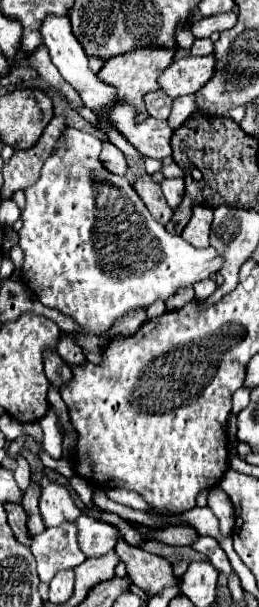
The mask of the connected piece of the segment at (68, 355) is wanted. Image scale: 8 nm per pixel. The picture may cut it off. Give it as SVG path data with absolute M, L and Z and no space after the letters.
M62 334L62 342L58 342L58 356L72 366L80 366L86 360L82 348L76 346L74 340L70 340L70 336L66 334Z

